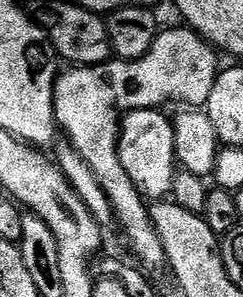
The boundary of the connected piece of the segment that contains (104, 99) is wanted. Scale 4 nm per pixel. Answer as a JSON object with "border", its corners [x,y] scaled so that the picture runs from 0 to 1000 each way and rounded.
{"border":[[[667,94],[646,114],[621,172],[605,172],[605,185],[588,185],[572,199],[551,205],[453,199],[416,219],[284,226],[272,229],[272,246],[263,236],[218,283],[218,380],[235,391],[247,444],[259,451],[263,471],[309,495],[309,508],[342,535],[342,549],[358,549],[358,562],[374,562],[374,576],[391,582],[391,603],[407,603],[407,630],[424,643],[440,643],[440,670],[457,677],[477,754],[486,761],[498,754],[535,845],[584,879],[576,889],[601,909],[663,902],[675,909],[687,892],[679,848],[638,751],[613,721],[601,667],[584,663],[564,633],[547,626],[539,603],[523,603],[523,576],[506,576],[506,549],[490,549],[481,468],[502,391],[539,374],[663,367],[691,340],[749,340],[741,350],[761,360],[835,360],[860,340],[868,293],[885,293],[885,266],[901,242],[897,168],[864,152],[840,125],[811,114],[798,98],[741,94]]]}

